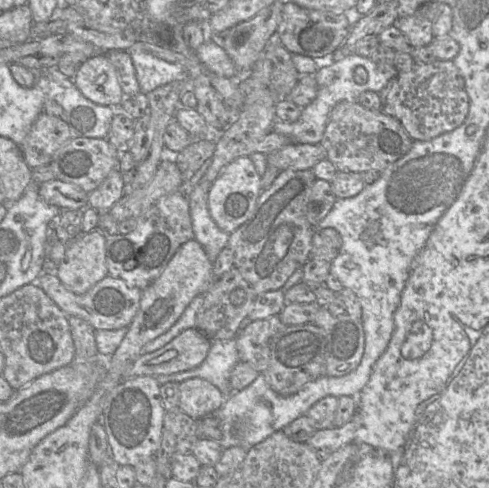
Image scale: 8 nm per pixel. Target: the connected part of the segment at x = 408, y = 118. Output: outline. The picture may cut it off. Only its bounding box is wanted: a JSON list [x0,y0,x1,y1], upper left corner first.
[379,60,469,141]

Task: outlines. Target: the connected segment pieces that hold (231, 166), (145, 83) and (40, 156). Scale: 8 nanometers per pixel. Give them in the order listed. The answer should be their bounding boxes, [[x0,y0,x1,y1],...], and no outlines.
[[208,156,263,234],[126,46,187,94],[18,111,72,169]]

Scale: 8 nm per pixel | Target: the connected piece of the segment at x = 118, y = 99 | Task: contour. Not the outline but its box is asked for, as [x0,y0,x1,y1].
[73,54,125,108]

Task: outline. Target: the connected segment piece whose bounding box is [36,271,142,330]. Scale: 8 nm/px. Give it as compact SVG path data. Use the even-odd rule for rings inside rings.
M55 271L43 272L37 279L38 286L67 315L77 316L90 323L95 330L113 330L128 327L140 307L142 290L128 285L123 279L107 275L88 292L78 295L61 283Z

